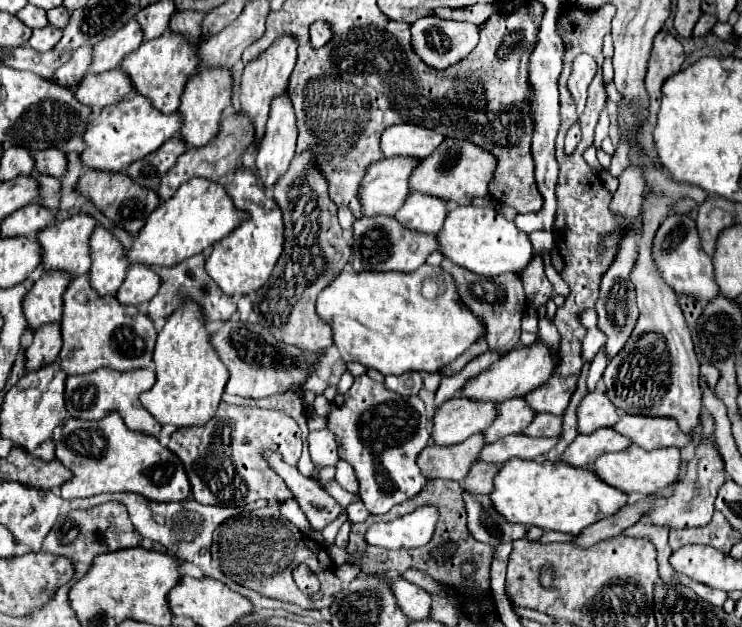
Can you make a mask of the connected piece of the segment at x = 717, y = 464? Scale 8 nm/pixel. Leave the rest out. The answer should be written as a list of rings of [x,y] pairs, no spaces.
[[[706,440],[698,444],[694,458],[686,464],[684,476],[674,484],[674,488],[668,492],[670,496],[666,500],[656,502],[656,510],[648,514],[650,522],[654,526],[668,526],[668,528],[690,528],[690,526],[704,526],[712,520],[714,512],[714,498],[718,494],[718,488],[726,482],[724,476],[724,464],[722,458],[714,446],[714,442]]]

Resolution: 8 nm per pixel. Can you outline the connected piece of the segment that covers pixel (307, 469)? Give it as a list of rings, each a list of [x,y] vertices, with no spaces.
[[[304,444],[304,450],[302,450],[302,456],[300,456],[300,462],[296,464],[296,468],[304,474],[304,476],[312,476],[312,462],[310,462],[310,456],[308,456],[308,444]]]

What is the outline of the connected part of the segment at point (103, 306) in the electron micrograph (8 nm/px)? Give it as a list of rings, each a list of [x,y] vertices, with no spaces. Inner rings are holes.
[[[88,274],[76,276],[64,292],[64,314],[60,320],[62,328],[62,350],[60,350],[60,366],[64,372],[72,374],[88,374],[98,368],[112,370],[134,370],[148,368],[154,354],[154,344],[158,332],[148,320],[148,314],[140,312],[136,306],[120,304],[116,296],[96,296],[92,286],[88,286]],[[78,290],[86,290],[88,302],[78,304],[74,294]]]

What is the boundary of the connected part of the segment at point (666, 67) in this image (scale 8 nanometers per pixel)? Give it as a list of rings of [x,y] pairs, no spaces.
[[[660,30],[654,38],[654,46],[648,60],[648,72],[646,72],[646,90],[650,96],[648,122],[652,126],[656,124],[656,112],[660,106],[660,88],[666,78],[680,72],[682,62],[684,62],[684,52],[680,40]]]

